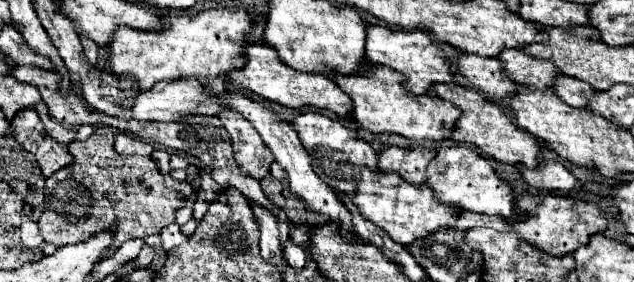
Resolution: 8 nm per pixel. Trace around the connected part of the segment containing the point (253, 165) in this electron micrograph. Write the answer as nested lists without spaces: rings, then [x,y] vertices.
[[[224,110],[218,118],[232,136],[234,160],[240,164],[242,172],[256,180],[268,178],[274,156],[270,154],[268,146],[262,142],[260,134],[250,126],[250,122],[242,118],[242,114],[234,110]]]

